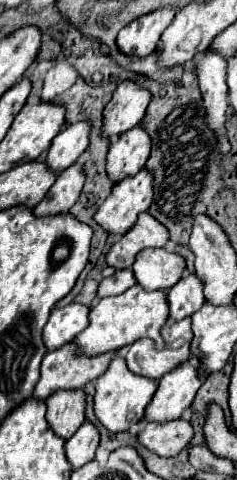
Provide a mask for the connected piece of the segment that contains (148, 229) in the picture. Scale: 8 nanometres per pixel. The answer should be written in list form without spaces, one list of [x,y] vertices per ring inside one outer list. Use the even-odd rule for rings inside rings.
[[[141,213],[137,223],[107,253],[107,265],[127,269],[133,265],[139,251],[147,247],[165,247],[167,241],[169,231],[165,231],[165,227],[149,213]]]

